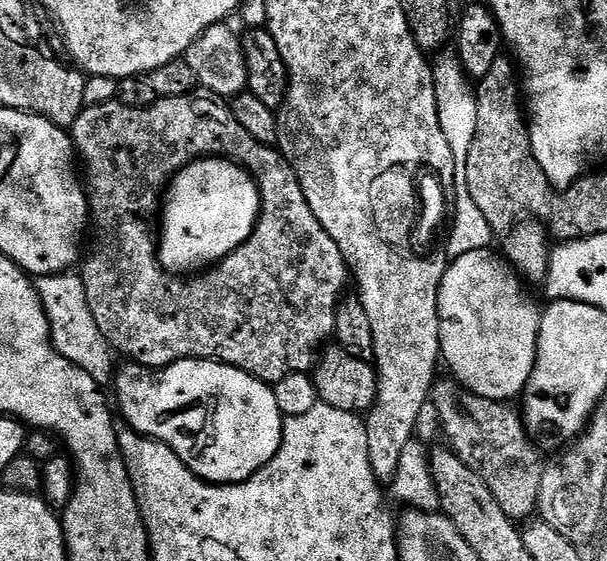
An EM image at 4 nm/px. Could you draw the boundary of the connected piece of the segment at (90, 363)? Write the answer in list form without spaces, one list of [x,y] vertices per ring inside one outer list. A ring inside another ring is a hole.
[[[75,273],[44,275],[38,280],[37,290],[51,326],[51,344],[66,359],[73,361],[73,365],[85,369],[85,373],[89,373],[89,377],[96,379],[99,384],[110,384],[117,371],[116,356],[89,309],[82,278]]]

